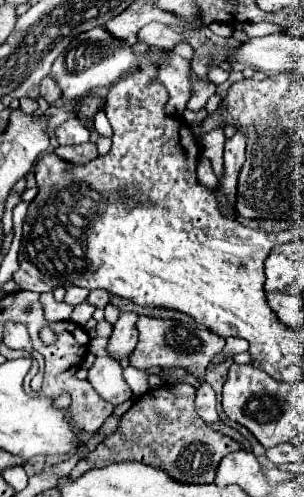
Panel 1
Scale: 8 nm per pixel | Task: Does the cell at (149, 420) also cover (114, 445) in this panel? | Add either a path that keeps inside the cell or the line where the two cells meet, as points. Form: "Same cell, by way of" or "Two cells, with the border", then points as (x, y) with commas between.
Same cell, by way of (134, 438)

